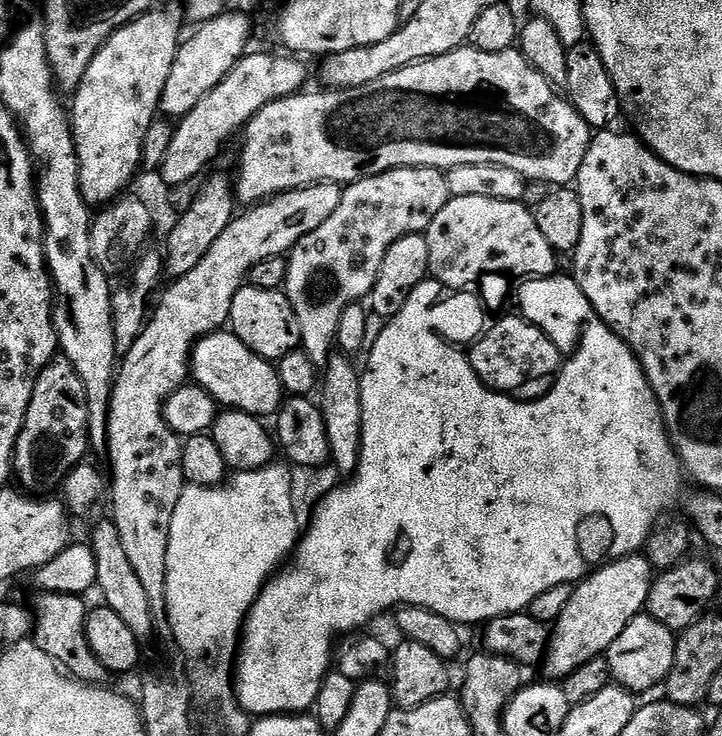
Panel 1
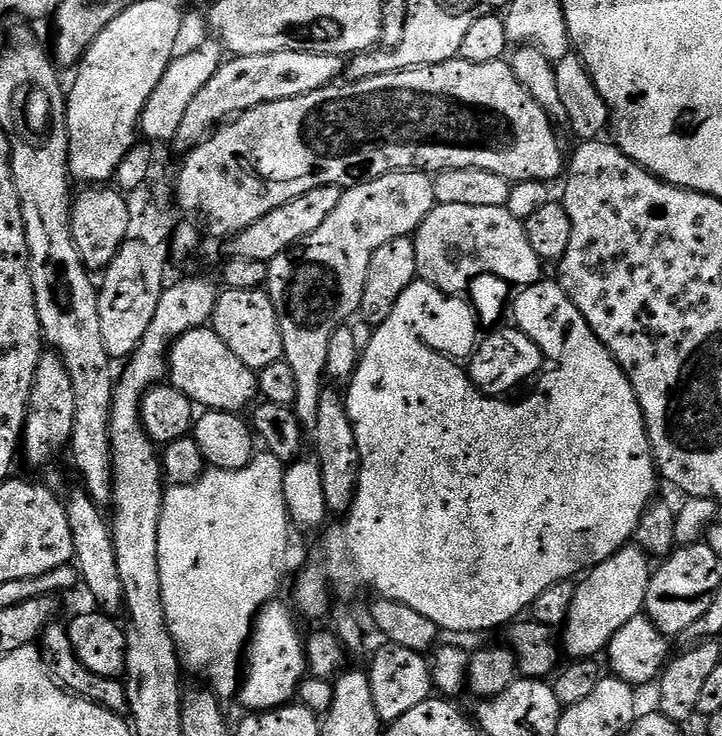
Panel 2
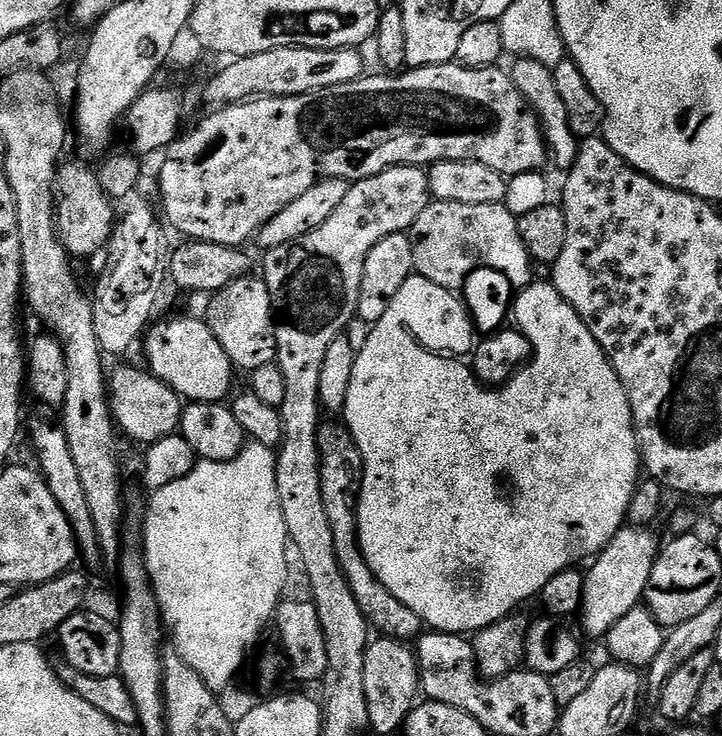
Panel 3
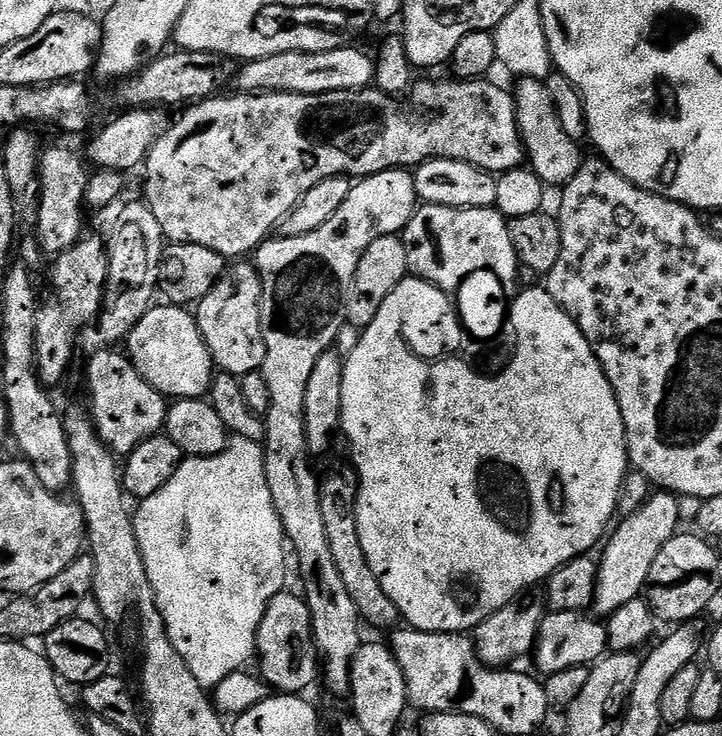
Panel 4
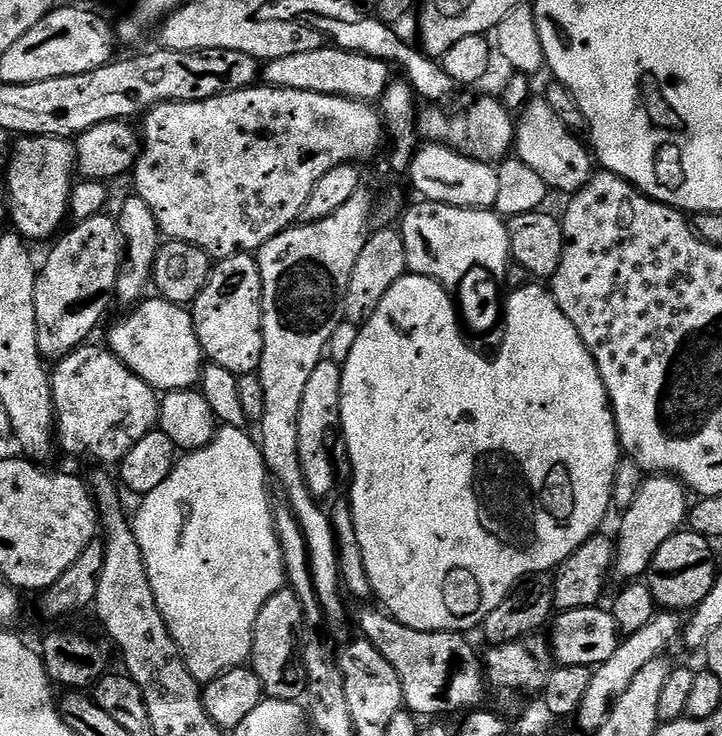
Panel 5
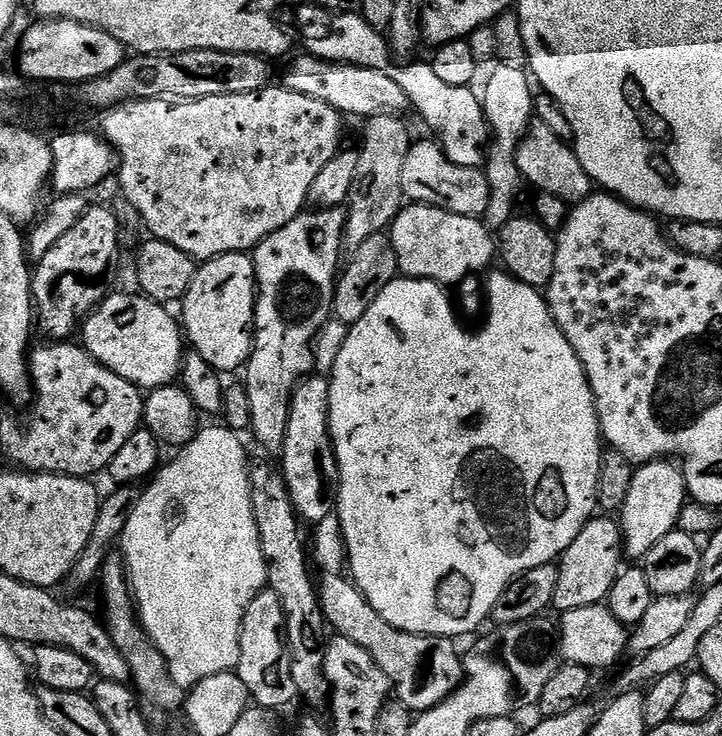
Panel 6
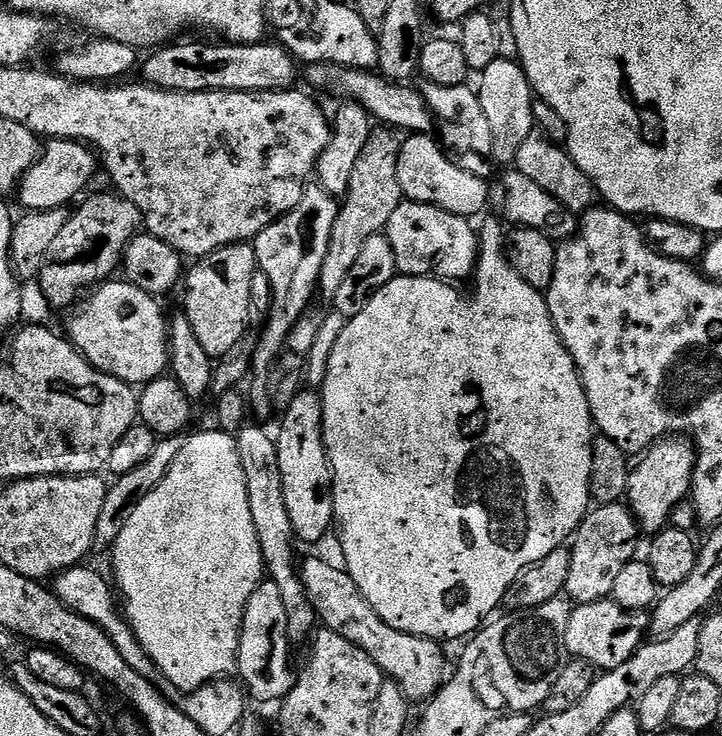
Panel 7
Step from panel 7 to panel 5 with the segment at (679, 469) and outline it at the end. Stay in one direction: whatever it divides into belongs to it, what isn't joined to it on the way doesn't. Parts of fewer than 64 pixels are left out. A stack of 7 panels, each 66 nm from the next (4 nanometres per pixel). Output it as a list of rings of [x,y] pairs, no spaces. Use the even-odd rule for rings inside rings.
[[[667,474],[649,475],[644,484],[638,490],[638,498],[634,498],[634,506],[623,509],[620,520],[620,537],[615,537],[616,558],[614,561],[614,572],[618,577],[625,576],[625,581],[632,582],[637,578],[643,577],[648,571],[648,567],[654,562],[654,554],[658,554],[662,542],[670,538],[676,532],[685,527],[686,521],[690,516],[690,499],[683,483],[677,477]]]

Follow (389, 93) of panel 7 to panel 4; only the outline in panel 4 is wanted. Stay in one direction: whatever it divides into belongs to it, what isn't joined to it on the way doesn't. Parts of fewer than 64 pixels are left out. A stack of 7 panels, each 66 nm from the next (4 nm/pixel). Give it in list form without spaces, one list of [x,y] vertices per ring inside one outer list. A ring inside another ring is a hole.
[[[341,46],[321,52],[287,52],[243,63],[236,74],[235,87],[244,94],[289,92],[317,96],[323,92],[358,92],[376,78],[376,61],[360,48]]]

